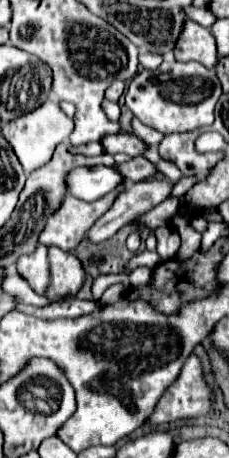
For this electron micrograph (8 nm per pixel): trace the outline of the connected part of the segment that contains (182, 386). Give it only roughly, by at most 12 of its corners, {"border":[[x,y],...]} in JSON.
{"border":[[197,356],[159,398],[151,424],[209,410]]}

